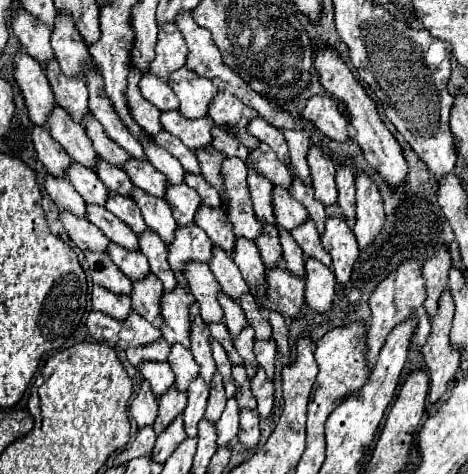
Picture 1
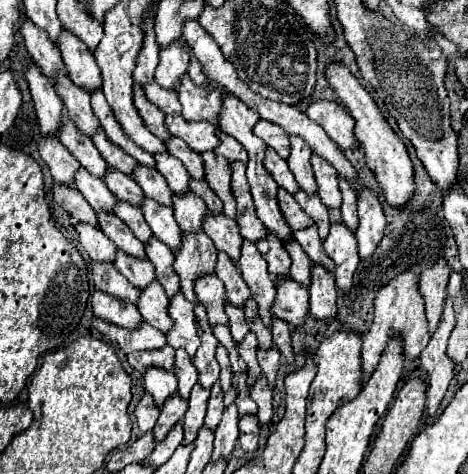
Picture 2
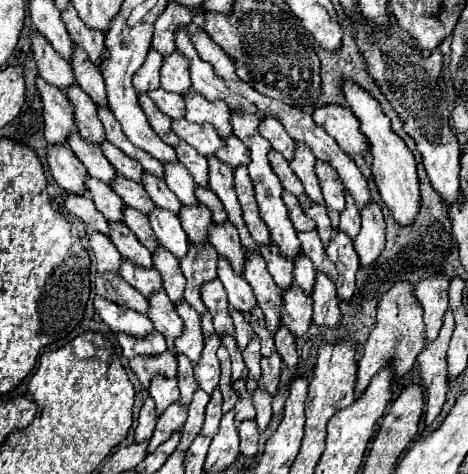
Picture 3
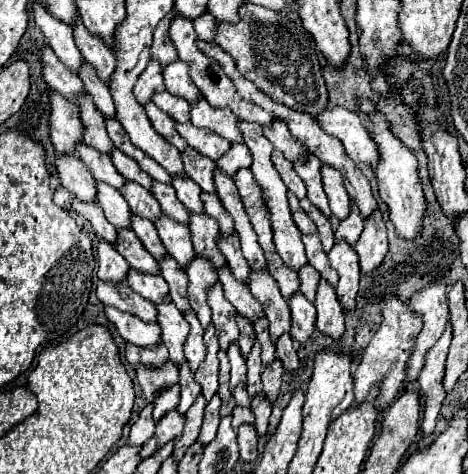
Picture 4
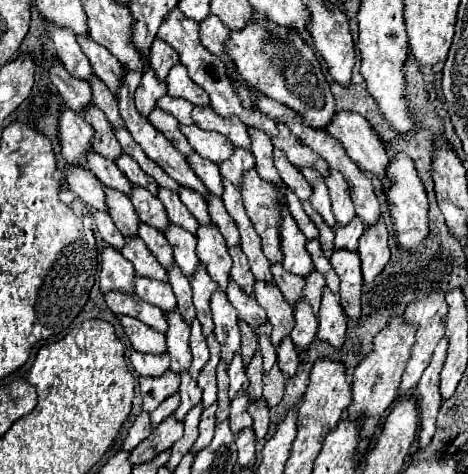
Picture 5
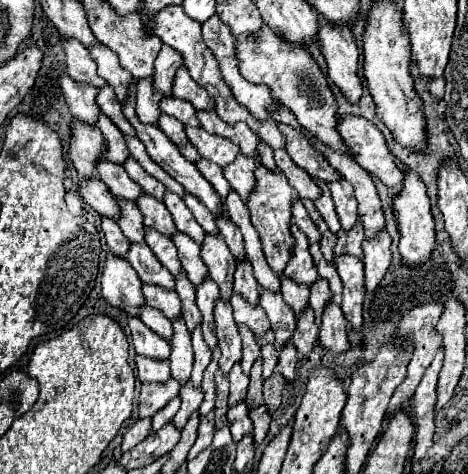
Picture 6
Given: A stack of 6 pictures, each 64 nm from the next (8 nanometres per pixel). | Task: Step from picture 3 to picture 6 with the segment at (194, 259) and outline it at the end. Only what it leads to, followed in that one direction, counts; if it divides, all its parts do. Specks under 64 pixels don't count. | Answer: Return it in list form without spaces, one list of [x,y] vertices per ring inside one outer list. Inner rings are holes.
[[[204,280],[204,284],[200,284],[200,288],[196,288],[196,304],[202,312],[202,332],[204,332],[204,340],[210,350],[218,348],[216,324],[214,324],[214,306],[216,306],[218,298],[220,298],[220,294],[218,294],[214,280]]]

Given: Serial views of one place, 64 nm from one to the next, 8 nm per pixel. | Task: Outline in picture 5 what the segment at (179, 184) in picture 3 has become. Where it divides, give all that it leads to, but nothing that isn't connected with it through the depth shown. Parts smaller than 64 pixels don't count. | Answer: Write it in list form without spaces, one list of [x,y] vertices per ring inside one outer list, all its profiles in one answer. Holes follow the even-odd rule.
[[[180,188],[178,194],[180,194],[180,200],[184,202],[184,206],[194,214],[194,218],[200,224],[212,224],[210,214],[208,214],[208,204],[206,204],[206,200],[198,192],[194,192],[190,188]]]

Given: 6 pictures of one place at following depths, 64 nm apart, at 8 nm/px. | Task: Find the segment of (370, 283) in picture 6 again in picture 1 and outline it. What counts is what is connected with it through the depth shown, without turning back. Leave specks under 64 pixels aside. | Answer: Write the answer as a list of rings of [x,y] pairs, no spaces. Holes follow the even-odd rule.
[[[360,174],[356,178],[356,226],[354,234],[360,250],[366,250],[384,226],[384,208],[376,184]]]

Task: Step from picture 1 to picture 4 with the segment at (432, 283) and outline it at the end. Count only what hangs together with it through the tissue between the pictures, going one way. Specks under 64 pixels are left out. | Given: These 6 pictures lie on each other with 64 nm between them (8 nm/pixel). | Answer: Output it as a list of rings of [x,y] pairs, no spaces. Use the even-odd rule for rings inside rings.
[[[428,284],[420,292],[416,292],[416,296],[412,296],[412,300],[408,300],[408,308],[422,318],[424,326],[422,326],[422,330],[416,338],[416,346],[410,354],[404,384],[412,384],[418,378],[420,370],[426,364],[428,350],[438,342],[438,338],[442,336],[442,332],[448,324],[448,300],[446,300],[444,284]]]

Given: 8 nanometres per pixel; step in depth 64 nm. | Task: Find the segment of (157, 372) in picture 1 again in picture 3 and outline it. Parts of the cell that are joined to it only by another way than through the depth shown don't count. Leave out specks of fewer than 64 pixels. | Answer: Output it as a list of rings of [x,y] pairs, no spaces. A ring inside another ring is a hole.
[[[156,376],[152,380],[152,386],[150,386],[148,392],[156,402],[156,414],[160,416],[170,404],[174,404],[178,400],[178,380]]]

